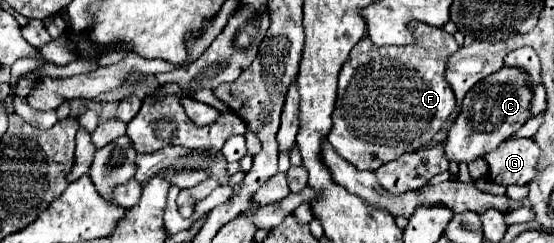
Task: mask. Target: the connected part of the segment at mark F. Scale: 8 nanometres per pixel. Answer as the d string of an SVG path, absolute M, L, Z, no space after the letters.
M409 22L409 30L415 36L415 42L407 46L379 48L369 42L369 36L361 38L361 42L351 50L351 60L347 60L339 72L339 96L333 112L329 144L359 170L377 170L381 164L395 160L405 152L427 146L455 110L453 88L445 82L445 62L449 60L449 54L459 50L457 42L441 28L423 22Z

